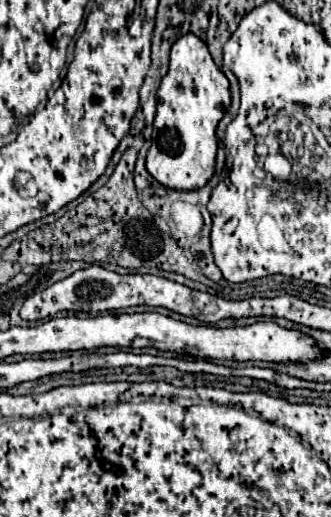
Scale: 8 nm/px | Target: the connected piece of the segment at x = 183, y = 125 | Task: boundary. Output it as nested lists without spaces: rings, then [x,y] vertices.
[[[192,33],[182,35],[170,51],[170,71],[158,89],[158,111],[154,119],[152,145],[146,157],[150,175],[168,189],[196,191],[214,175],[218,151],[216,125],[230,105],[226,75],[212,61],[208,47]]]

